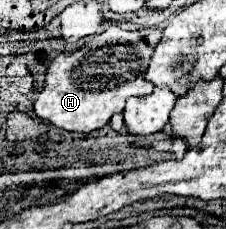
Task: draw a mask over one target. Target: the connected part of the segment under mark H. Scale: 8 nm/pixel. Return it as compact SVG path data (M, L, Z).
M109 28L105 46L83 46L73 52L59 52L45 72L45 86L37 94L35 114L49 120L57 128L73 132L93 132L103 128L115 112L123 112L125 100L131 96L151 94L155 86L145 80L153 48L139 36L139 32Z

